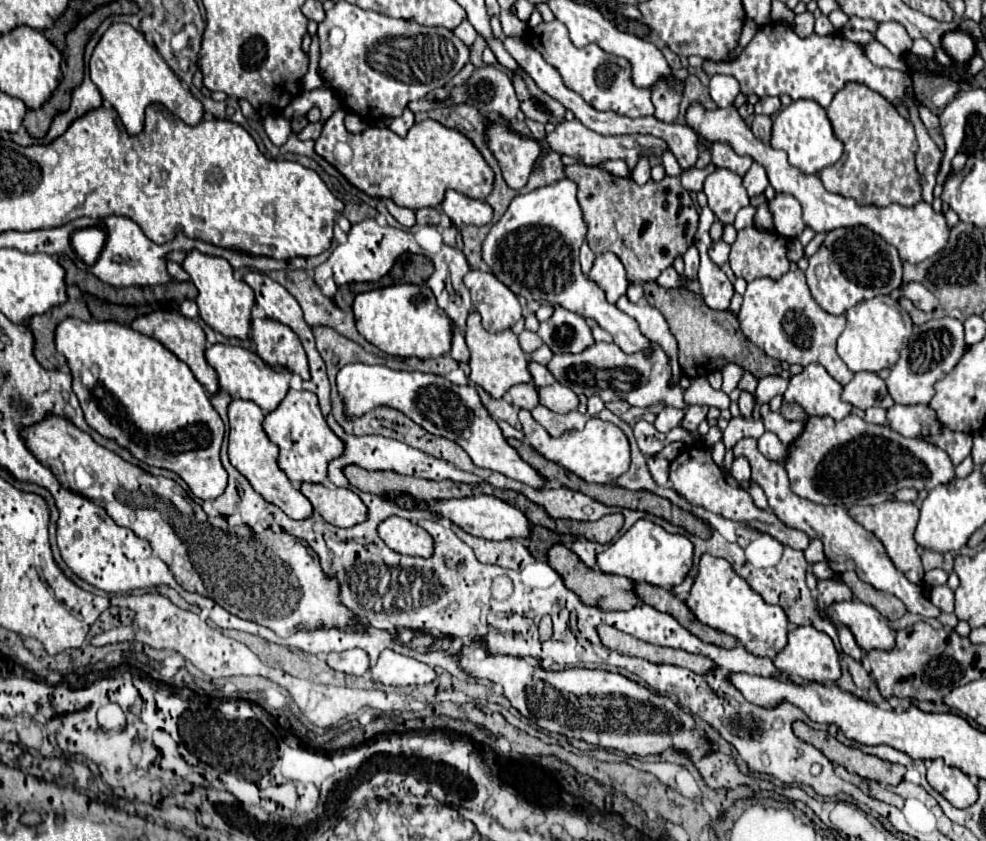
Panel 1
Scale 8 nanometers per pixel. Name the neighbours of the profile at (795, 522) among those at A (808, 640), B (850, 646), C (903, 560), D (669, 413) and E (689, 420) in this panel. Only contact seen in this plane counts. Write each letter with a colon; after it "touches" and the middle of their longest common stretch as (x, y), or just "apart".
A: apart
B: apart
C: touches (884, 547)
D: apart
E: apart

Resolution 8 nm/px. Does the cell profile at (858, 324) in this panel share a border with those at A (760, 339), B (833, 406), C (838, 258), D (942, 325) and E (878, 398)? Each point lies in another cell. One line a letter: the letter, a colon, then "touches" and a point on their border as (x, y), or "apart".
A: touches (836, 347)
B: apart
C: touches (867, 299)
D: touches (903, 348)
E: touches (867, 371)

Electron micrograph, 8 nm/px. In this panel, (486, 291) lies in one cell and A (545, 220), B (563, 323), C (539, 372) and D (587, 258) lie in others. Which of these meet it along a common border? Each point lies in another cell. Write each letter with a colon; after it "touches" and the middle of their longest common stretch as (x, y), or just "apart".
A: touches (504, 284)
B: apart
C: apart
D: apart

